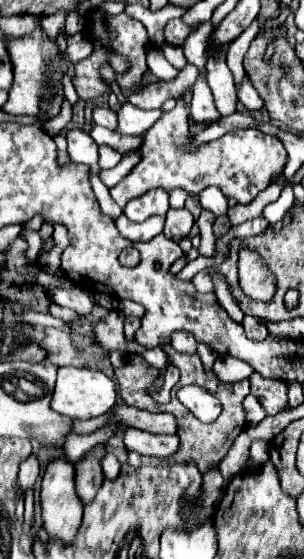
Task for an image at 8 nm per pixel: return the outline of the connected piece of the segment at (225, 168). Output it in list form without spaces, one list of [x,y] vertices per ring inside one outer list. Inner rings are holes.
[[[178,99],[176,107],[170,113],[162,115],[142,137],[142,161],[116,187],[110,189],[112,199],[120,207],[126,207],[130,199],[144,195],[154,187],[162,187],[168,191],[174,187],[184,187],[188,193],[200,193],[210,185],[220,187],[226,197],[234,197],[238,203],[250,203],[262,189],[270,185],[272,175],[282,173],[288,159],[284,145],[276,137],[264,135],[256,129],[250,129],[248,137],[244,131],[236,129],[200,147],[196,153],[184,153],[184,145],[192,141],[184,99]]]

